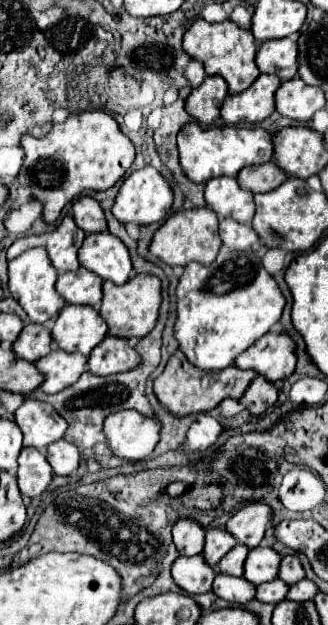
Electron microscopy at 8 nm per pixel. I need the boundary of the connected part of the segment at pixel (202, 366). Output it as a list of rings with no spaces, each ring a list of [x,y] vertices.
[[[222,247],[214,263],[210,263],[206,267],[200,263],[188,263],[184,267],[184,273],[178,279],[178,287],[176,287],[174,337],[180,345],[180,351],[186,355],[186,359],[194,367],[198,367],[204,373],[222,371],[228,365],[232,365],[234,359],[242,351],[246,351],[262,335],[266,335],[274,323],[278,323],[284,305],[286,305],[284,295],[280,293],[276,281],[266,273],[260,259],[252,253],[252,249],[230,251],[230,249]]]

